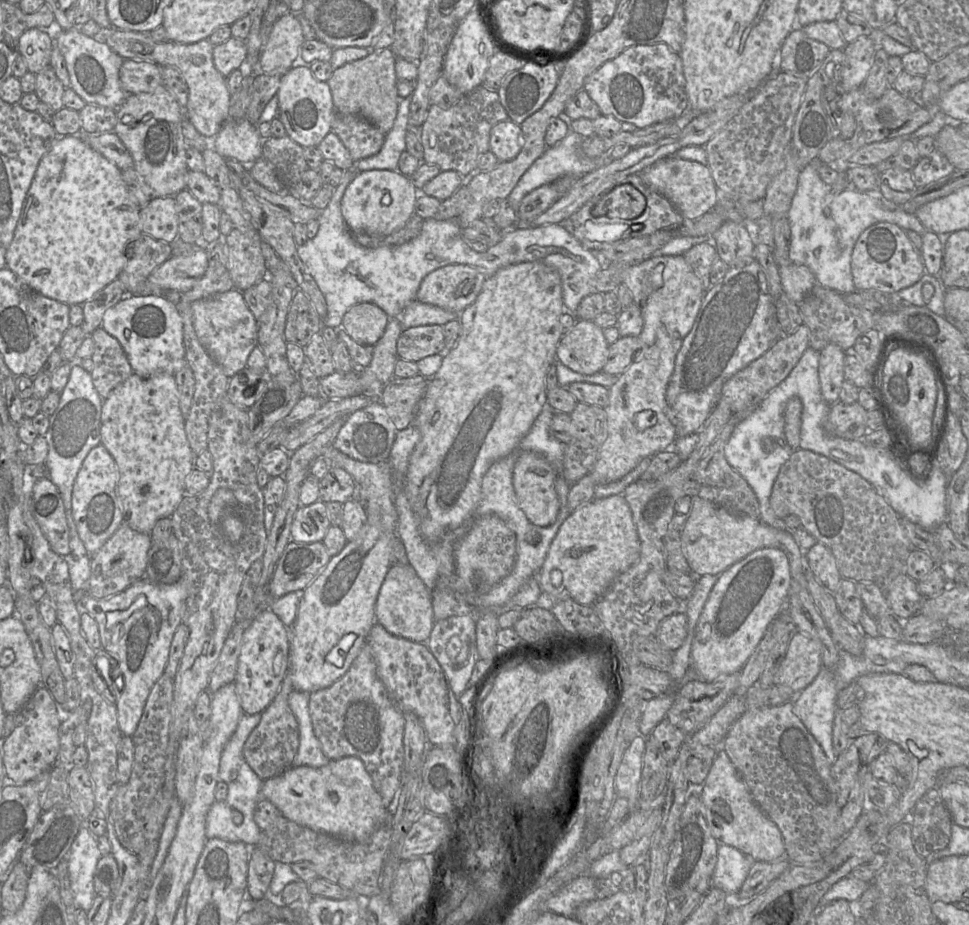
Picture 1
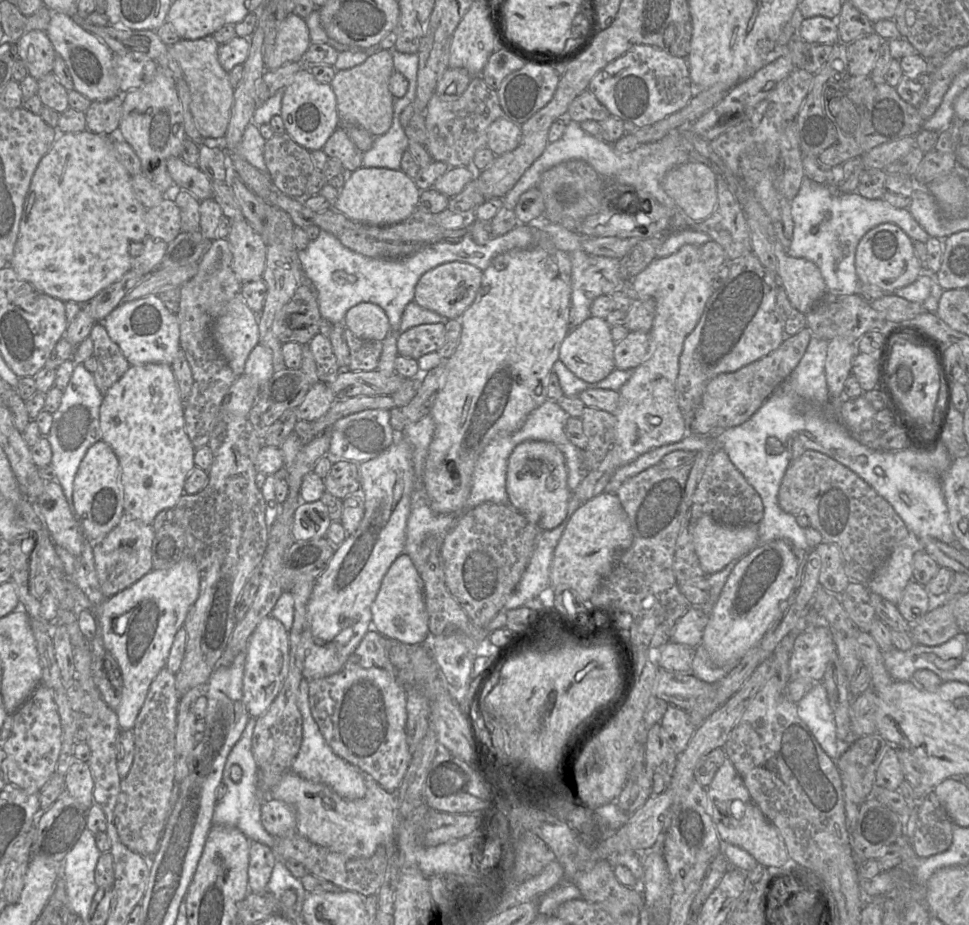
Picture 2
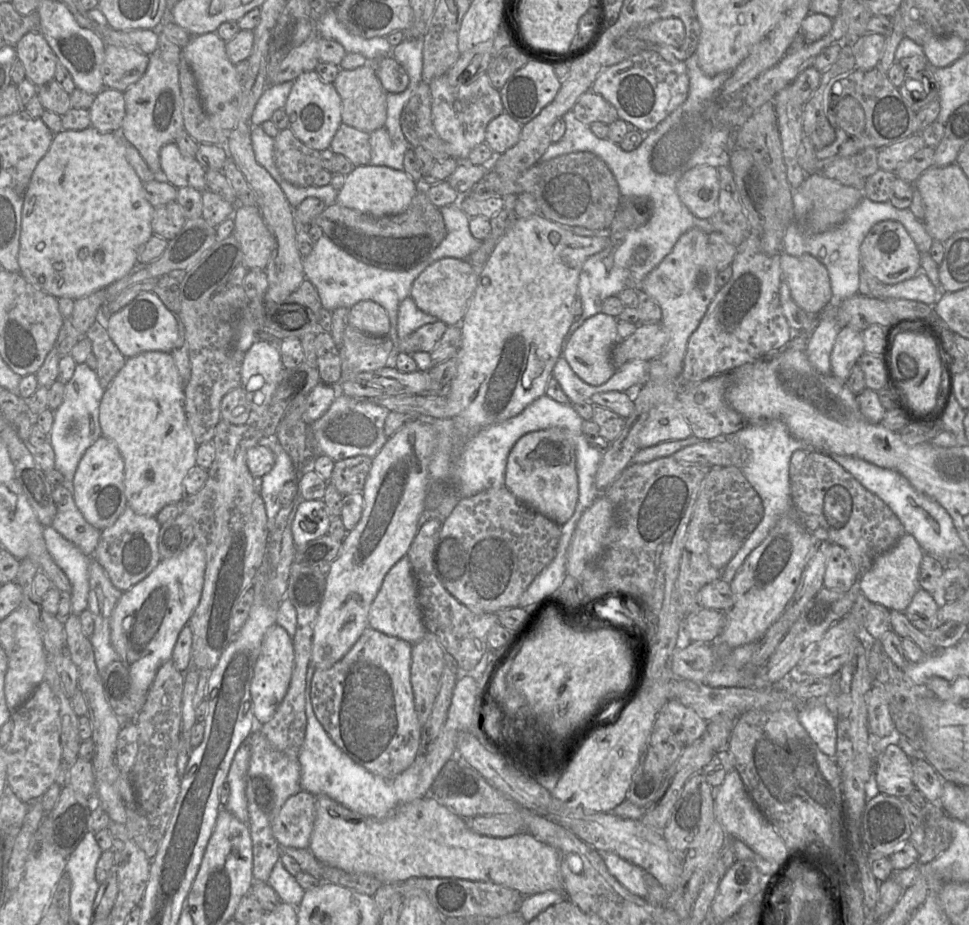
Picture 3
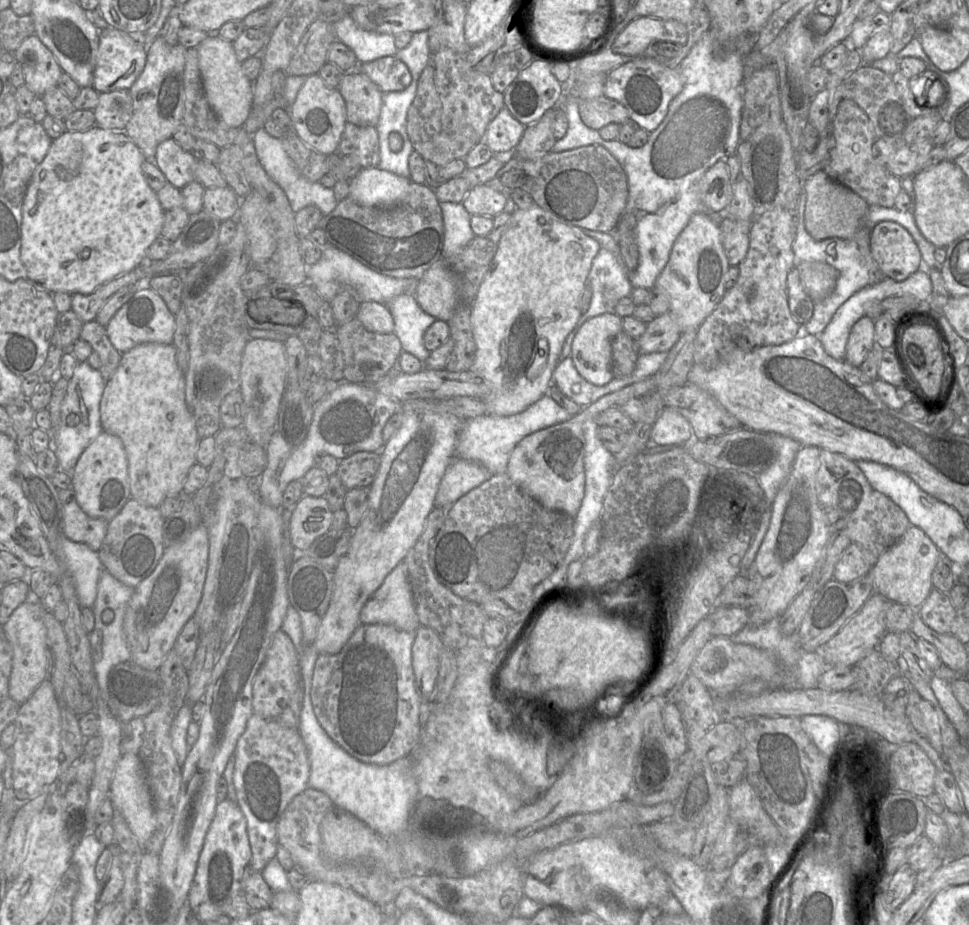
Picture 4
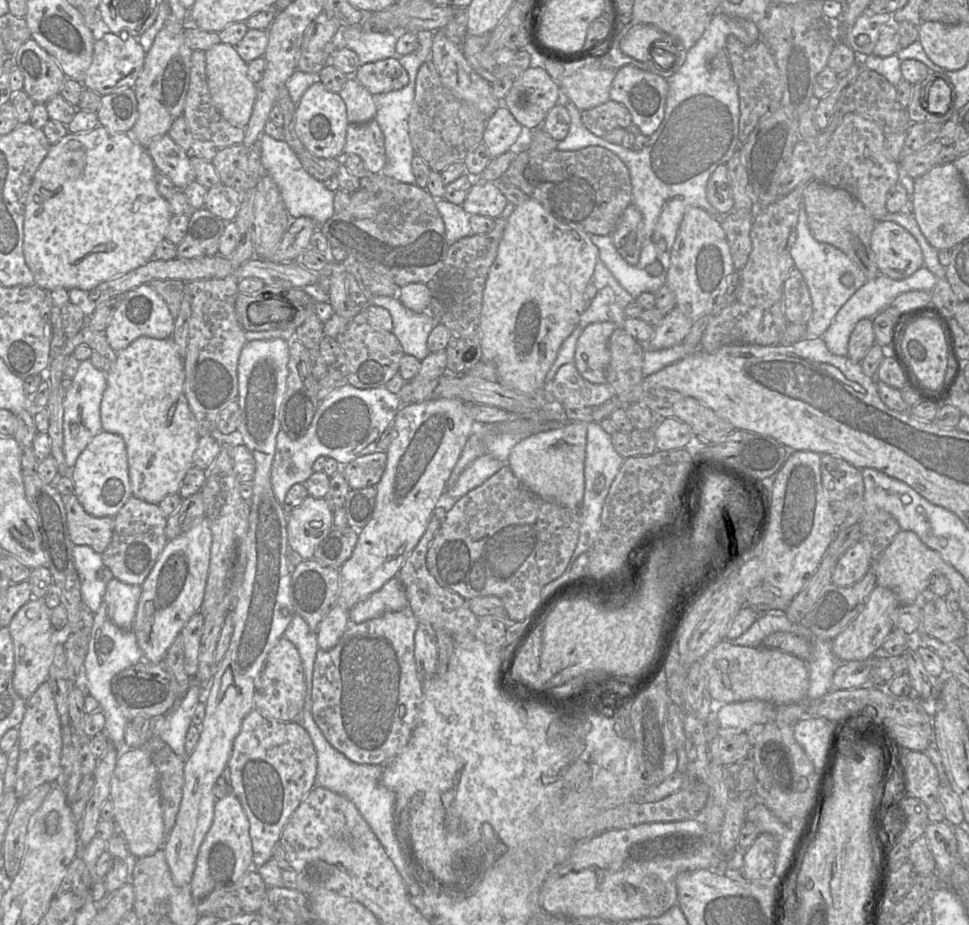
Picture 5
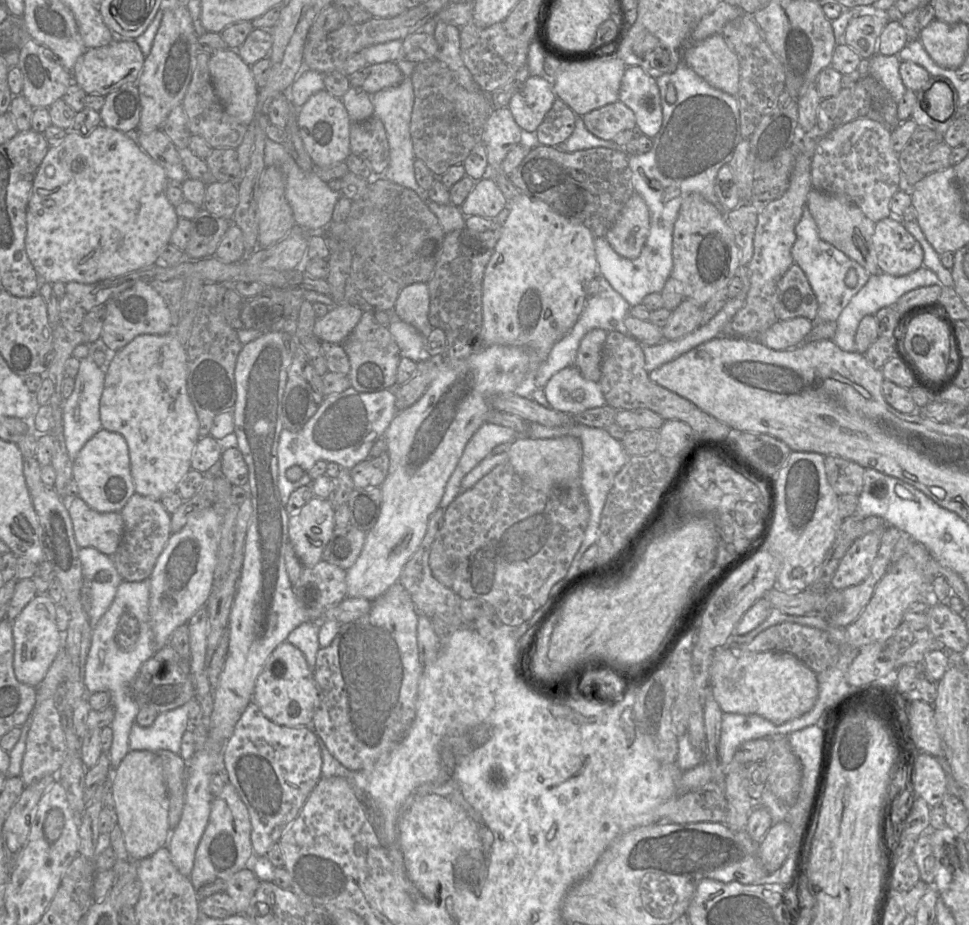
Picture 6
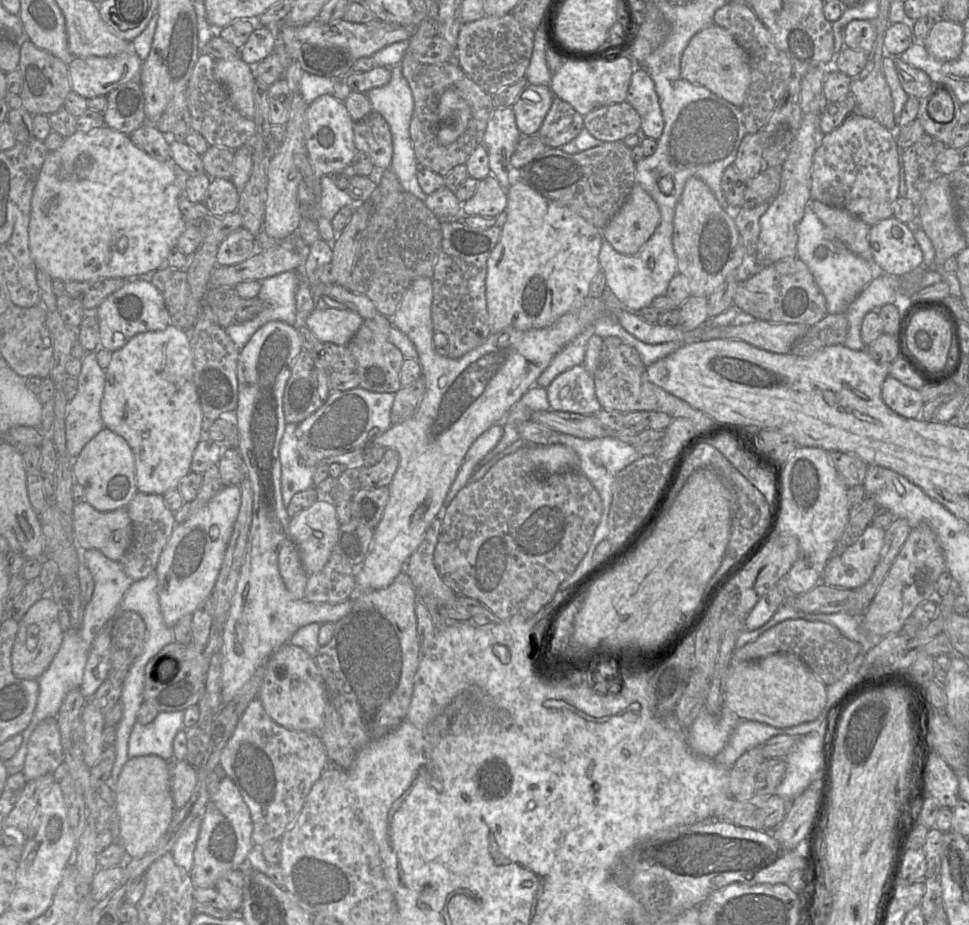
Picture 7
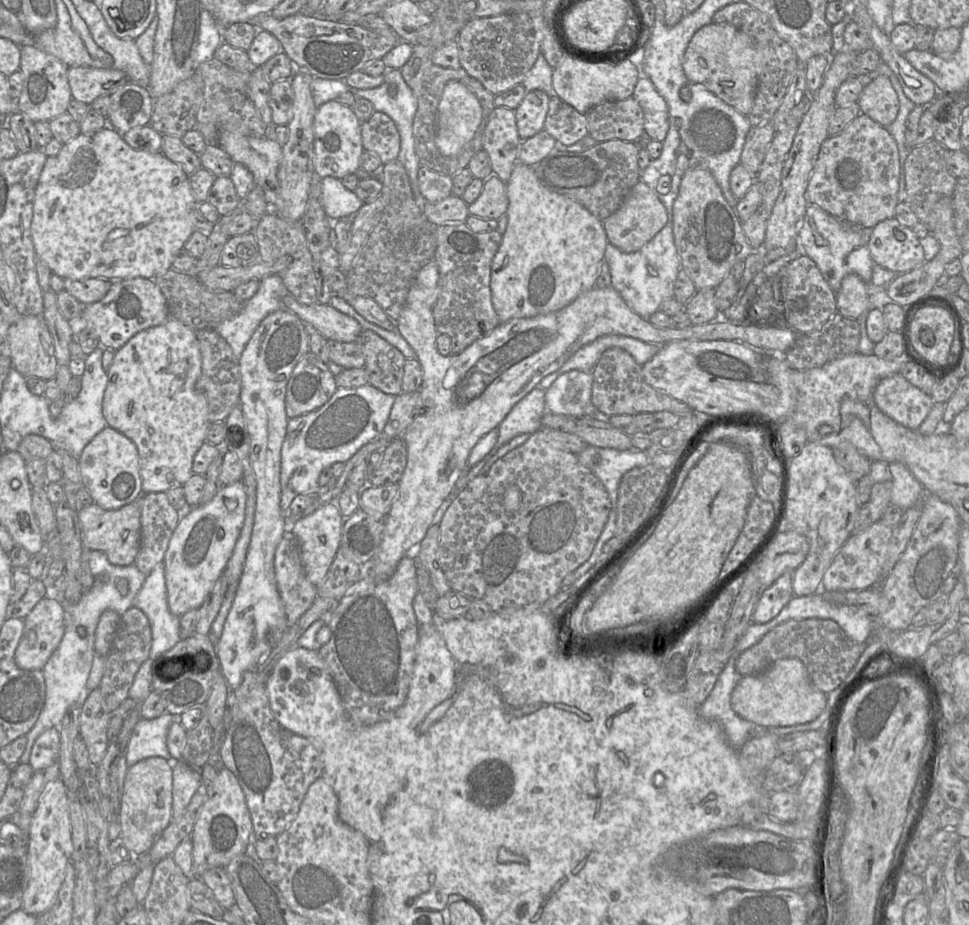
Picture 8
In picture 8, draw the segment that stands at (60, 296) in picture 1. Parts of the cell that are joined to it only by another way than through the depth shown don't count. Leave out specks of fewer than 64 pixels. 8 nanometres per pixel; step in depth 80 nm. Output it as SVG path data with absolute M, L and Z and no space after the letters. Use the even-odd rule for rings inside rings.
M108 125L93 134L80 133L78 136L63 144L60 152L47 158L41 172L34 199L31 235L36 256L42 260L52 271L62 278L85 280L89 278L102 278L109 280L126 280L142 277L154 280L165 274L172 266L177 252L183 248L187 239L195 231L192 223L192 210L197 206L191 187L189 176L182 168L170 161L161 151L150 153L131 148L111 125Z

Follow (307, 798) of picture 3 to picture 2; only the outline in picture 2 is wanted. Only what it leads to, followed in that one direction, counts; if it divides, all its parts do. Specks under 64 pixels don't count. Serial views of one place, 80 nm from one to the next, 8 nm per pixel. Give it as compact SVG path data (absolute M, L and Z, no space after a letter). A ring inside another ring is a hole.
M264 798L261 805L261 822L273 837L283 837L296 832L296 815L287 803Z

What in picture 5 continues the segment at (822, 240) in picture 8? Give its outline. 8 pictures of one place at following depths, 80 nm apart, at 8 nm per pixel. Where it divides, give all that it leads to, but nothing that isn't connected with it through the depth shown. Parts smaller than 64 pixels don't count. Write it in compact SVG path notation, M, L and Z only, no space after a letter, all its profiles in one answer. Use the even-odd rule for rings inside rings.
M804 200L800 204L797 238L791 248L794 267L801 272L810 292L812 300L812 316L806 326L807 337L822 337L830 327L834 317L849 298L868 280L858 265L838 248L817 241L808 226ZM850 273L854 277L854 284L845 287L841 283L841 276Z

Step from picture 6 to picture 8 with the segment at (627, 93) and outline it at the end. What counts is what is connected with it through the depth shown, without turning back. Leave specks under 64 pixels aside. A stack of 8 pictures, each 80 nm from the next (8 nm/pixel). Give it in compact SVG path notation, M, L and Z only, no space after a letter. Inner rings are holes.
M641 75L632 97L644 114L644 136L648 140L663 142L669 131L669 112L665 99L657 92L652 81Z

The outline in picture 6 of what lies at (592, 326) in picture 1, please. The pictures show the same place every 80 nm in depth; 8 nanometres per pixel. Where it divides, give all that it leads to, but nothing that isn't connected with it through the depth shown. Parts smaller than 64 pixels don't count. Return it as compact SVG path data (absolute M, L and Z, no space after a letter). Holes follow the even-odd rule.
M601 328L590 330L582 338L575 360L575 366L588 380L599 382L601 378L602 352L608 332Z

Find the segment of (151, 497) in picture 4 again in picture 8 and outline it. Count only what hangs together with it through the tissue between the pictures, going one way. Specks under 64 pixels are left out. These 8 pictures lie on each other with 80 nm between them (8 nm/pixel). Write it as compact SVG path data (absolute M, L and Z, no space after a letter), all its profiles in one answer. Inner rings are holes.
M176 318L142 330L115 352L107 371L108 382L104 392L102 413L107 425L118 430L137 447L143 494L166 492L183 486L193 475L192 464L197 451L205 442L208 428L208 401L196 388L201 376L202 358L196 331Z

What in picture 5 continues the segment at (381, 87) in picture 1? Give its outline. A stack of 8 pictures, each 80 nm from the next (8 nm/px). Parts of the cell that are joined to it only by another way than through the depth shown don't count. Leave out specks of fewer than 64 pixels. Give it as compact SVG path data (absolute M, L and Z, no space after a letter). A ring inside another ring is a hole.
M349 76L339 92L347 108L349 123L366 123L373 120L377 106L373 95L353 76Z

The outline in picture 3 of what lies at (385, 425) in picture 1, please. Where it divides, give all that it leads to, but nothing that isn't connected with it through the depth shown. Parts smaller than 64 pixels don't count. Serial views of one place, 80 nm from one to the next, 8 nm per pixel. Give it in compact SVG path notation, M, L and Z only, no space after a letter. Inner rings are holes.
M339 393L324 415L311 423L319 452L335 462L358 455L375 457L388 439L384 424L389 413L387 408L371 399L357 399Z

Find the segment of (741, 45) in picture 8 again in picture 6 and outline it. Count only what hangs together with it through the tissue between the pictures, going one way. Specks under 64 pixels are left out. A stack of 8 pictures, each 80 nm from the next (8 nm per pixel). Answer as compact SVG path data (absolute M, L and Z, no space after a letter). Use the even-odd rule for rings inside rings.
M714 34L683 50L689 68L712 87L736 96L739 89L739 60L722 34Z

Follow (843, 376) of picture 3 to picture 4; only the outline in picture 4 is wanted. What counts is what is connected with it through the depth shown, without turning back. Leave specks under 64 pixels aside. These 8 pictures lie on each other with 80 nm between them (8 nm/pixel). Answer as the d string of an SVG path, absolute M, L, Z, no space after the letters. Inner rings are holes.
M864 316L849 333L844 360L852 366L859 367L874 348L874 321Z

